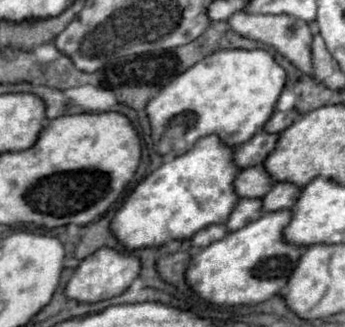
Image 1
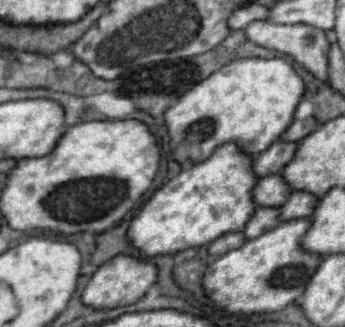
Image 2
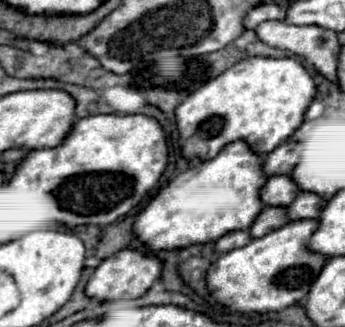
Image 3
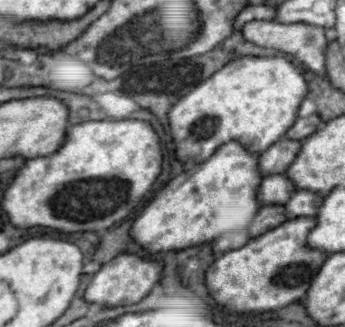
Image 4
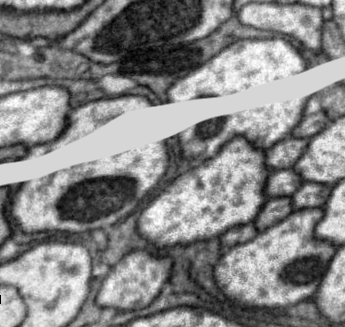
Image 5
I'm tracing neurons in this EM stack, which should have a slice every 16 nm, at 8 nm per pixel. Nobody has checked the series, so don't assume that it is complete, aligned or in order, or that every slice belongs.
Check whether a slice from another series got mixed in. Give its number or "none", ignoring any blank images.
none

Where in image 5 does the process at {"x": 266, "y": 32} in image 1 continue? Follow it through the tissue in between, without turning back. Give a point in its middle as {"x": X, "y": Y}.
{"x": 305, "y": 23}

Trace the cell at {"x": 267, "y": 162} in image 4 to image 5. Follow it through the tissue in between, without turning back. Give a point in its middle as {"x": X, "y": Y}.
{"x": 284, "y": 156}

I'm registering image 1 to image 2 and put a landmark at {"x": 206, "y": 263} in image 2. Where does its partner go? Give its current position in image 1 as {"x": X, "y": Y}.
{"x": 191, "y": 254}

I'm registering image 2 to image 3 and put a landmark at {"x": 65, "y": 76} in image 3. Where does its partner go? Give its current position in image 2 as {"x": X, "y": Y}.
{"x": 55, "y": 84}

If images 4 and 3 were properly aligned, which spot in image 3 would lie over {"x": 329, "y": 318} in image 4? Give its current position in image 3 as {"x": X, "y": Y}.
{"x": 330, "y": 321}

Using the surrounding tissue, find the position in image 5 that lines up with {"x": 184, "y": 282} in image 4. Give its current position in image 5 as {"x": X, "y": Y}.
{"x": 191, "y": 279}

